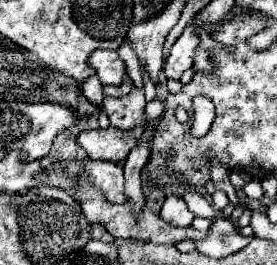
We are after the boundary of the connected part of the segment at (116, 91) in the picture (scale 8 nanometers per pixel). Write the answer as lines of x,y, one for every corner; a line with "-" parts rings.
126,77
122,85
106,85
106,87
104,87
104,95
110,95
110,97
124,97
124,95
128,95
132,89
134,89
134,83
132,83
130,77

